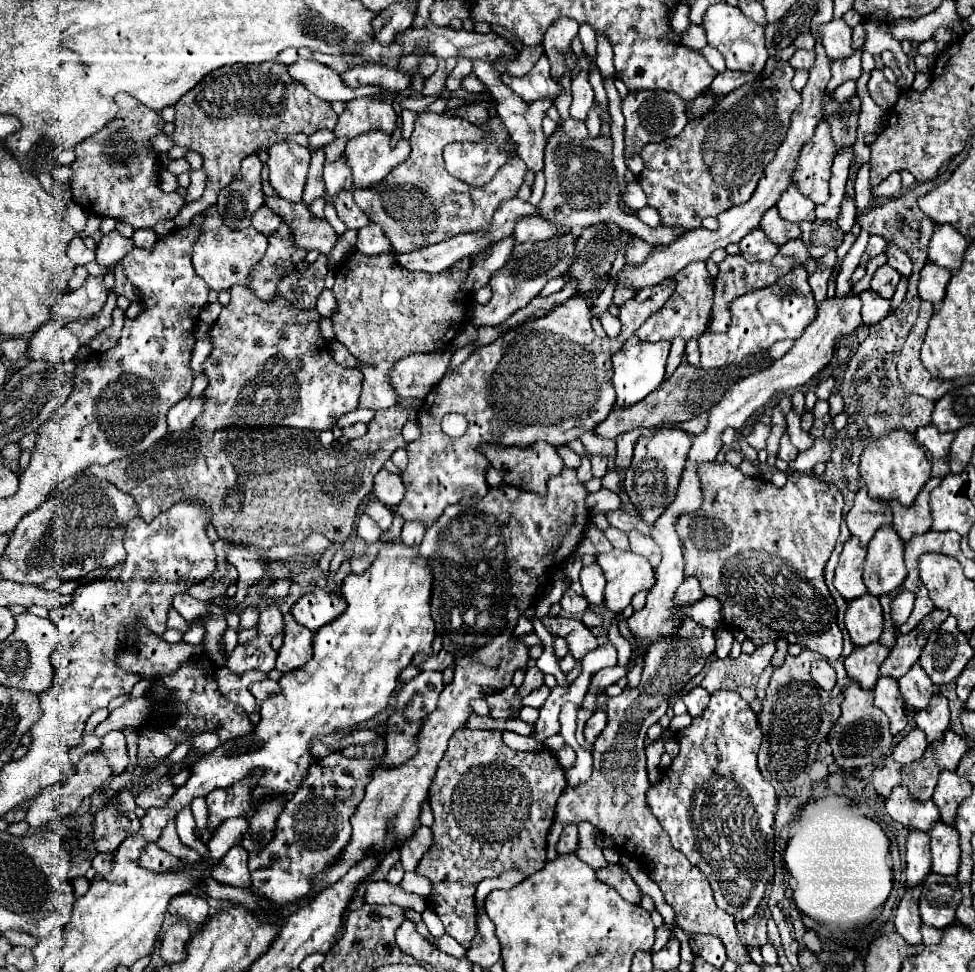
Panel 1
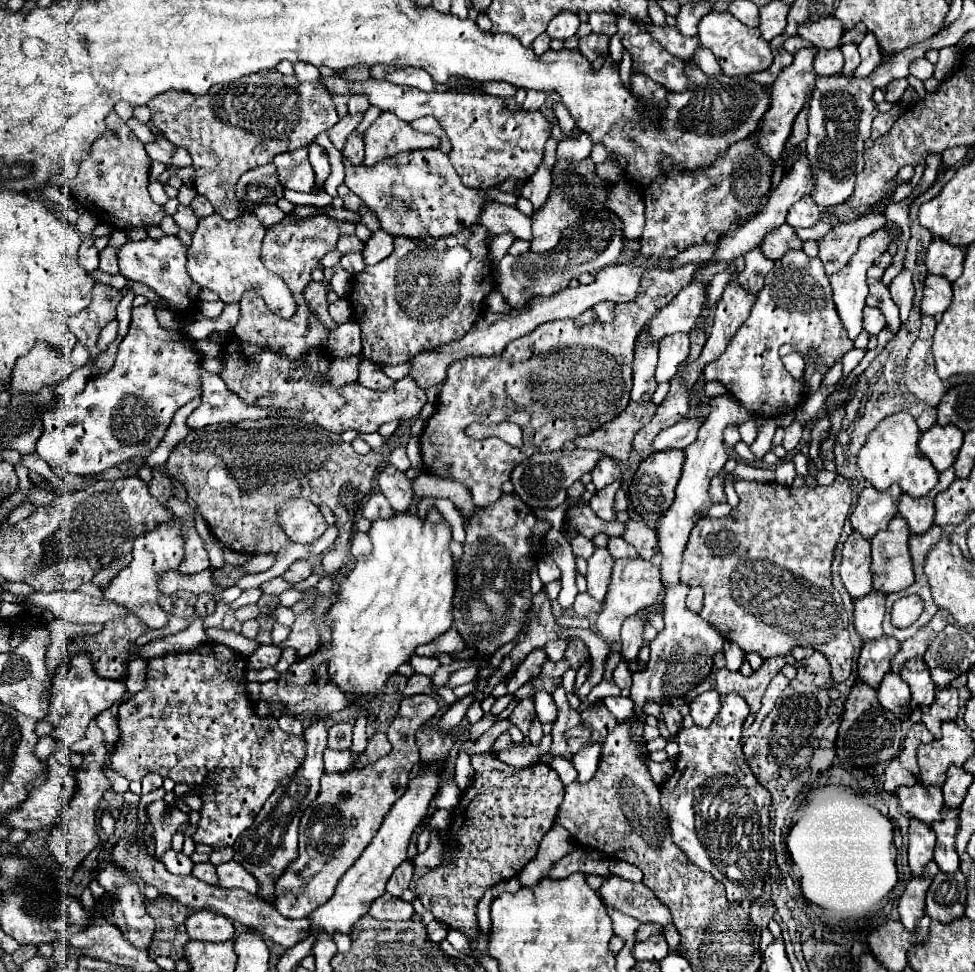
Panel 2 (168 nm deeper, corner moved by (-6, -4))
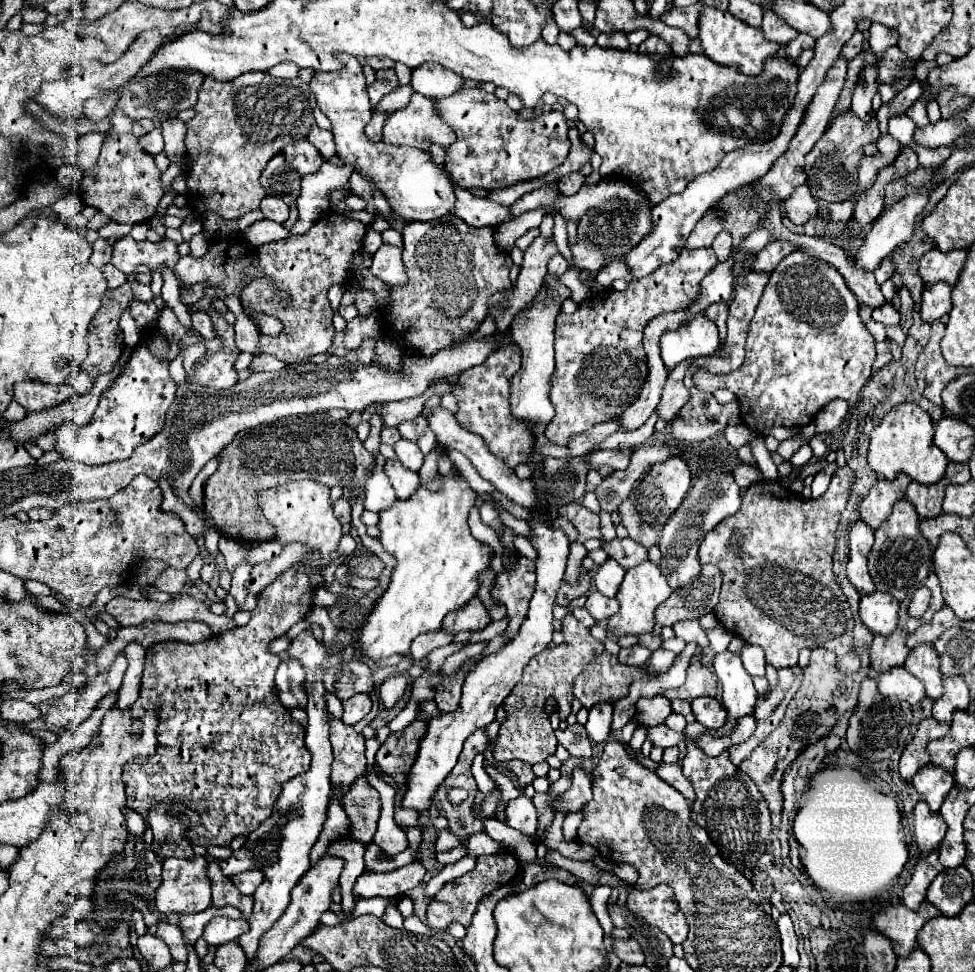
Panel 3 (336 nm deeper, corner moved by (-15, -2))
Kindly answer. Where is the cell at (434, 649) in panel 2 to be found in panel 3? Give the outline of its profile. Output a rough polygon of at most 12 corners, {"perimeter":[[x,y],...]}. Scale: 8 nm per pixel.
{"perimeter":[[479,597],[443,619],[443,629],[477,631],[491,621]]}

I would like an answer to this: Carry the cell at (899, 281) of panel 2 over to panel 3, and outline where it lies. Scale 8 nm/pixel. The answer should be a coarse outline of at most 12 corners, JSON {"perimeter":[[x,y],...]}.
{"perimeter":[[903,287],[899,291],[901,329],[907,333],[911,327],[913,299]]}

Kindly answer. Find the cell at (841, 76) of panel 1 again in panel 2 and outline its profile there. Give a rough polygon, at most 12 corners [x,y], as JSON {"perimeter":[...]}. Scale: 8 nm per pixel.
{"perimeter":[[868,33],[858,45],[862,63],[854,77],[868,77],[878,67],[882,53],[878,39]]}

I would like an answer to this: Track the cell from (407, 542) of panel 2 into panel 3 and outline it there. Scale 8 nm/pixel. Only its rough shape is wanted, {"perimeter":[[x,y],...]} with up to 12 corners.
{"perimeter":[[457,471],[379,513],[397,557],[353,647],[407,653],[477,595],[493,549]]}

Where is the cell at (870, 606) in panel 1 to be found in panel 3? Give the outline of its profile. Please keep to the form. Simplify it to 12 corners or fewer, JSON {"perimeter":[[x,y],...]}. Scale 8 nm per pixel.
{"perimeter":[[889,593],[859,601],[859,617],[875,635],[897,629],[899,601]]}

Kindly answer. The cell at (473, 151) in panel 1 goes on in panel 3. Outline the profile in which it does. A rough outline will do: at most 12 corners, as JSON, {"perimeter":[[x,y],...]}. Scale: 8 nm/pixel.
{"perimeter":[[483,89],[437,99],[463,189],[541,179],[571,149],[563,113],[521,119]]}

